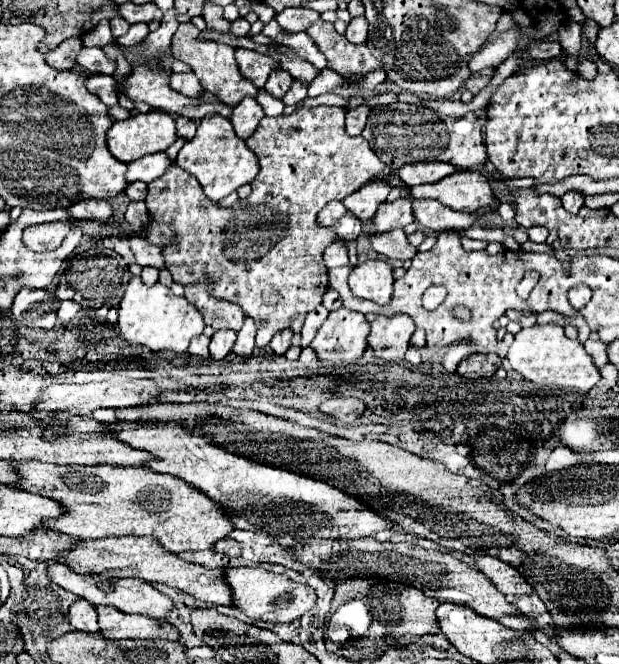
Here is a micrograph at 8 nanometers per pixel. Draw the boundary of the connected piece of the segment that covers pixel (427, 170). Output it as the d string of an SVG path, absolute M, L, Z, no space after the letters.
M417 162L417 164L407 164L399 168L399 178L407 186L417 186L417 184L429 184L437 182L449 174L455 174L457 168L449 162Z

